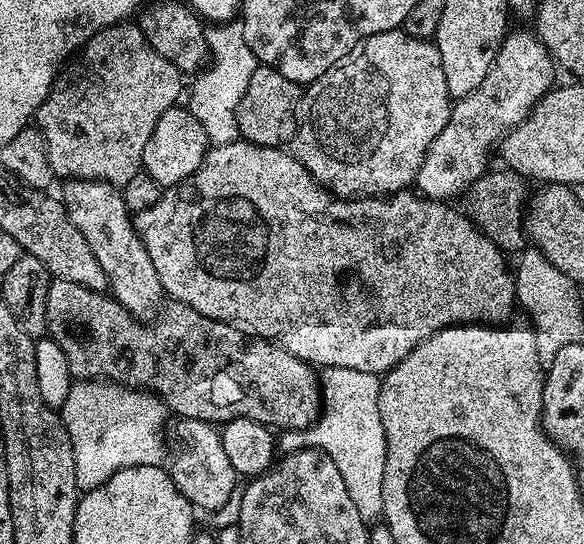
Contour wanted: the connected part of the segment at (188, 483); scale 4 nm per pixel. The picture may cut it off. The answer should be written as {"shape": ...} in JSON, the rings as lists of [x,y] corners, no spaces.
{"shape":[[[188,417],[174,422],[175,430],[169,433],[169,472],[177,491],[189,499],[196,510],[223,509],[236,496],[236,471],[222,446],[220,430],[212,422]]]}

